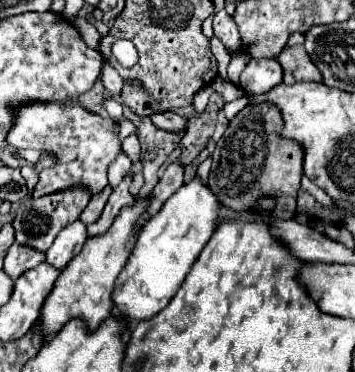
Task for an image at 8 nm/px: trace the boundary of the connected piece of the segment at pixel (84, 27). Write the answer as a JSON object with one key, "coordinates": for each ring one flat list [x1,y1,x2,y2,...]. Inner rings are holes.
{"coordinates":[[77,16,73,21,74,26,81,33,83,40,88,47,99,50,99,33,97,29,89,24,85,19]]}

